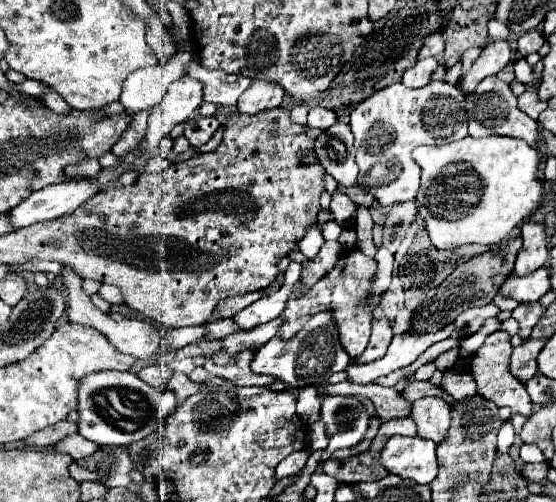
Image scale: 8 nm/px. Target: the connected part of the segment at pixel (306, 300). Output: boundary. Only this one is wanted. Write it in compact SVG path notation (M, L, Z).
M358 248L348 250L338 264L334 266L332 272L328 272L320 282L314 284L314 288L308 294L296 294L292 292L286 310L282 312L284 324L280 328L280 336L282 338L292 338L294 334L300 332L300 328L306 324L306 320L310 320L314 314L318 314L320 310L332 310L334 318L336 318L336 326L340 332L340 342L344 346L344 350L350 354L350 358L356 358L362 354L362 350L368 346L368 338L370 338L370 322L372 322L372 308L368 306L358 306L362 300L366 300L366 292L372 286L372 278L376 274L376 262L374 258L364 256Z

